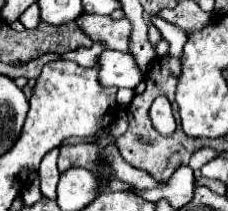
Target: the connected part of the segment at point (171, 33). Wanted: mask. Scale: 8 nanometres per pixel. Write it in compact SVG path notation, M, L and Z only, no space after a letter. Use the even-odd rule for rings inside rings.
M150 16L150 22L158 28L162 40L168 42L168 56L172 56L172 58L182 58L182 46L186 44L188 34L186 34L182 28L174 26L174 24L166 22L166 20L162 20L160 16Z

